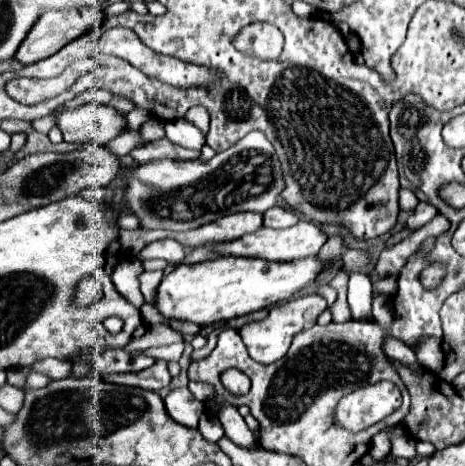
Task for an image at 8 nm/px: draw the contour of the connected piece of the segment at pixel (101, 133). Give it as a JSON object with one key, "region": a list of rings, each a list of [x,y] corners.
{"region":[[[84,104],[76,110],[66,110],[58,118],[58,128],[66,142],[100,142],[108,144],[128,130],[124,112],[104,104]]]}

